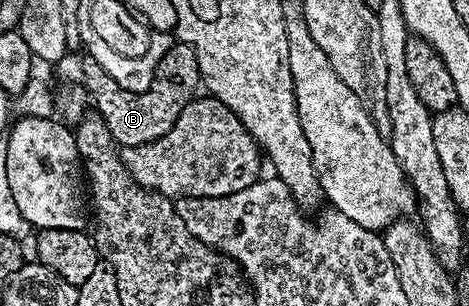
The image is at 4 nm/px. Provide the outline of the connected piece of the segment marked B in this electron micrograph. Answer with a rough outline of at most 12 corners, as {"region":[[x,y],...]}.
{"region":[[170,45],[141,94],[94,58],[80,77],[121,148],[167,136],[202,85],[195,52]]}

